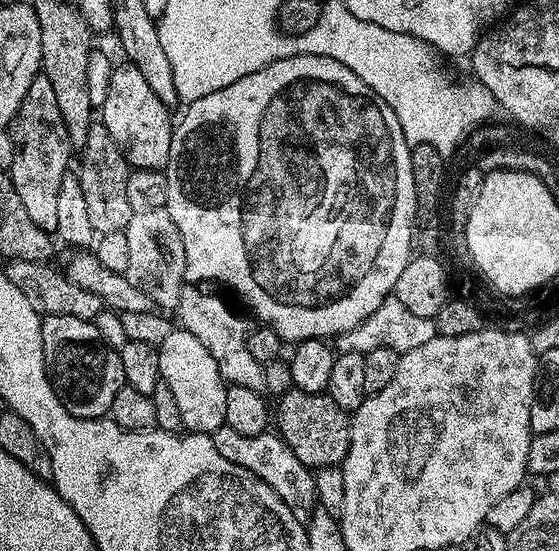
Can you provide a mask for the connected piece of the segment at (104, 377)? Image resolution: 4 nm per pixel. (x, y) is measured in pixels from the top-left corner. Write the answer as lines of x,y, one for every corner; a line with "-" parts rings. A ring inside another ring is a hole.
46,315
41,324
41,348
53,392
78,418
102,418
110,411
113,396
125,385
119,351
101,340
94,321
77,316

